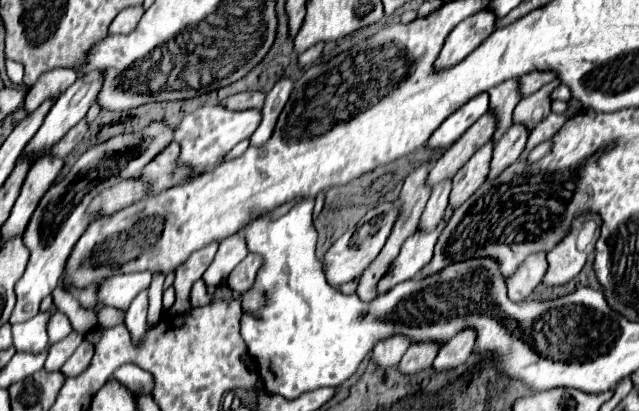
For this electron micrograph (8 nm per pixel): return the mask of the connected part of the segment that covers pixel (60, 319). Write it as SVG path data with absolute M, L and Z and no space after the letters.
M56 310L56 312L50 316L50 320L48 320L48 336L50 336L50 342L54 344L54 342L62 340L64 336L70 334L70 330L72 330L72 326L70 326L68 316L66 316L64 312Z

